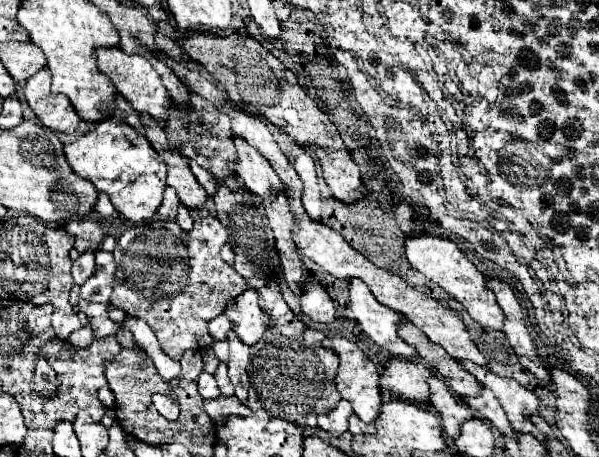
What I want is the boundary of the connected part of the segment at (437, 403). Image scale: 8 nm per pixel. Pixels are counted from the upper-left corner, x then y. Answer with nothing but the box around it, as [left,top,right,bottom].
[428,377,474,439]

